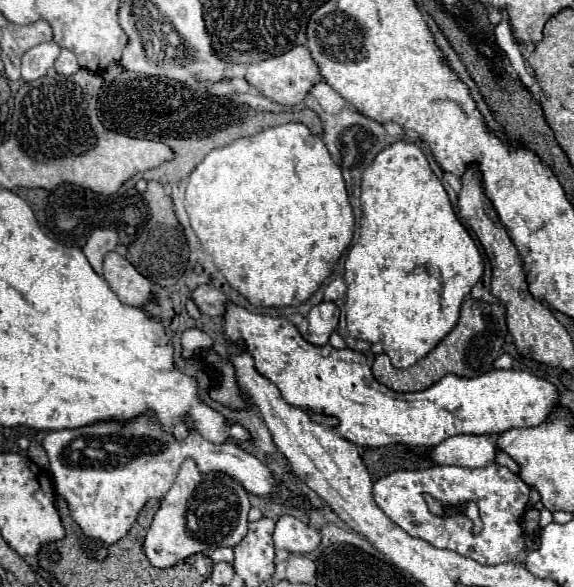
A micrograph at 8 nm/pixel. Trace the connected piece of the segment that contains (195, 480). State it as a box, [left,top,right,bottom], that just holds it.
[144,458,250,568]

